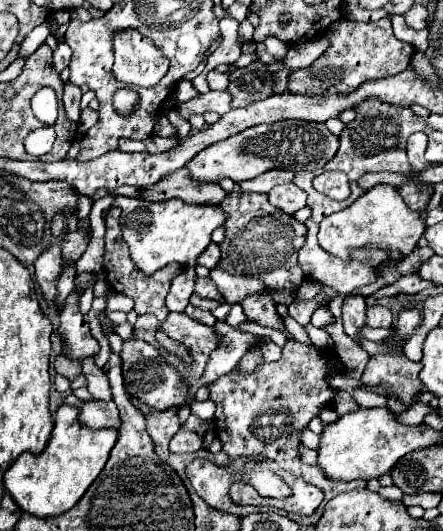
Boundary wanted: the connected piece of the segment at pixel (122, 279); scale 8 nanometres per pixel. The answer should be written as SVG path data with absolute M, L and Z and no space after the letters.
M113 208L105 220L107 224L107 234L105 234L105 256L103 256L103 270L105 270L105 276L107 276L107 282L111 284L111 288L115 292L121 292L125 296L131 296L135 300L135 312L139 314L155 314L159 320L163 320L169 310L165 306L165 296L169 294L169 288L171 288L171 282L175 276L179 276L183 272L183 266L179 264L167 264L165 268L157 270L155 274L147 276L143 274L131 260L129 256L129 248L127 244L123 242L121 238L121 228L119 228L119 216L121 216L121 210L119 208Z

